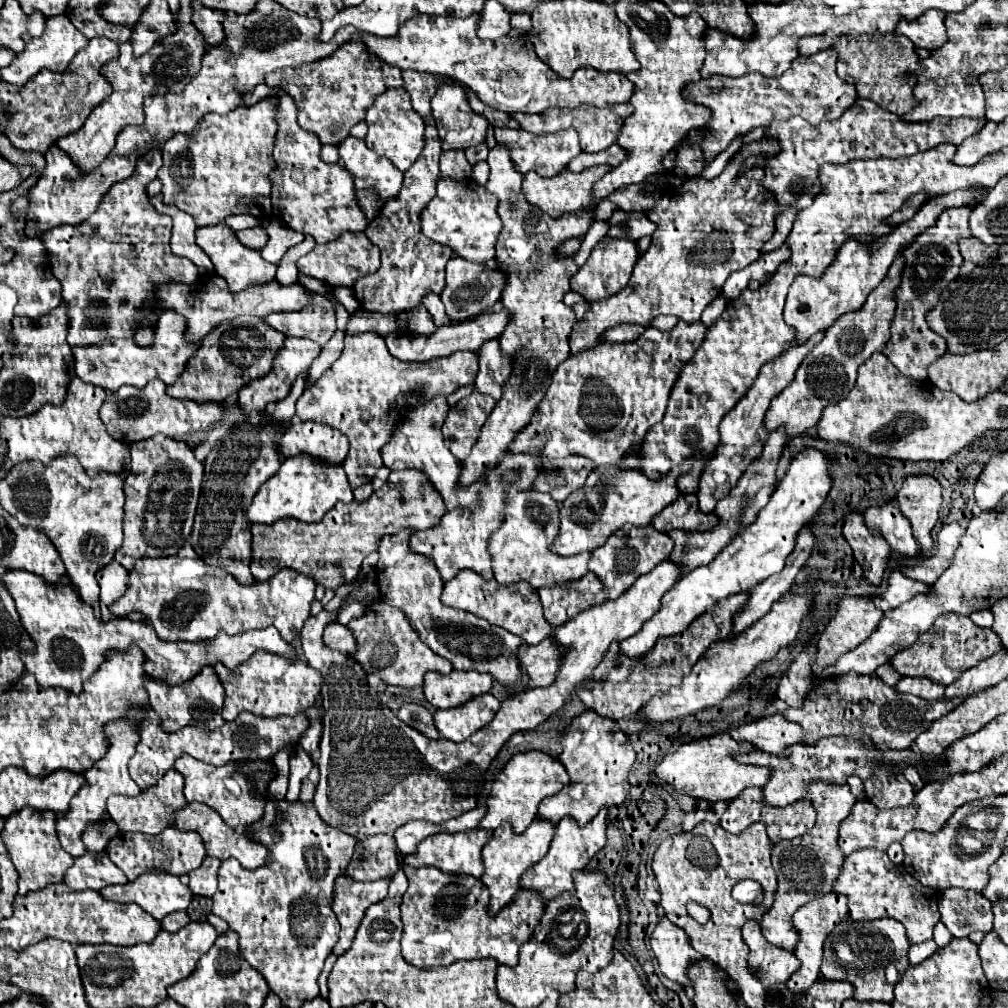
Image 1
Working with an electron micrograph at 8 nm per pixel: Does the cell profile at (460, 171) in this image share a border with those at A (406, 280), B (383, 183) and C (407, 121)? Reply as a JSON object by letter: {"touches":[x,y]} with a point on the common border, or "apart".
{"A":{"touches":[439,163]},"B":"apart","C":"apart"}

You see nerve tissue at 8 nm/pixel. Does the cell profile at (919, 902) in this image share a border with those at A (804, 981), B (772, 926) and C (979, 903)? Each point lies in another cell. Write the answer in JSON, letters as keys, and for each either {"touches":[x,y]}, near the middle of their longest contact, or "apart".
{"A":{"touches":[847,901]},"B":{"touches":[838,874]},"C":{"touches":[938,908]}}

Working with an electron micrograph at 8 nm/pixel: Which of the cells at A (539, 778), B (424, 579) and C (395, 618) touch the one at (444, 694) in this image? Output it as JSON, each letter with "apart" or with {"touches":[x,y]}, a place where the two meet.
{"A":"apart","B":{"touches":[476,671]},"C":{"touches":[435,671]}}

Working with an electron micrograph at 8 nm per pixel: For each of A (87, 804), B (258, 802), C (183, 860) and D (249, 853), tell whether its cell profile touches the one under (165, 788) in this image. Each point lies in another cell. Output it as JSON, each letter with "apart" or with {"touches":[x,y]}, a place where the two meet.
{"A":{"touches":[119,794]},"B":{"touches":[183,783]},"C":{"touches":[147,833]},"D":{"touches":[176,812]}}

